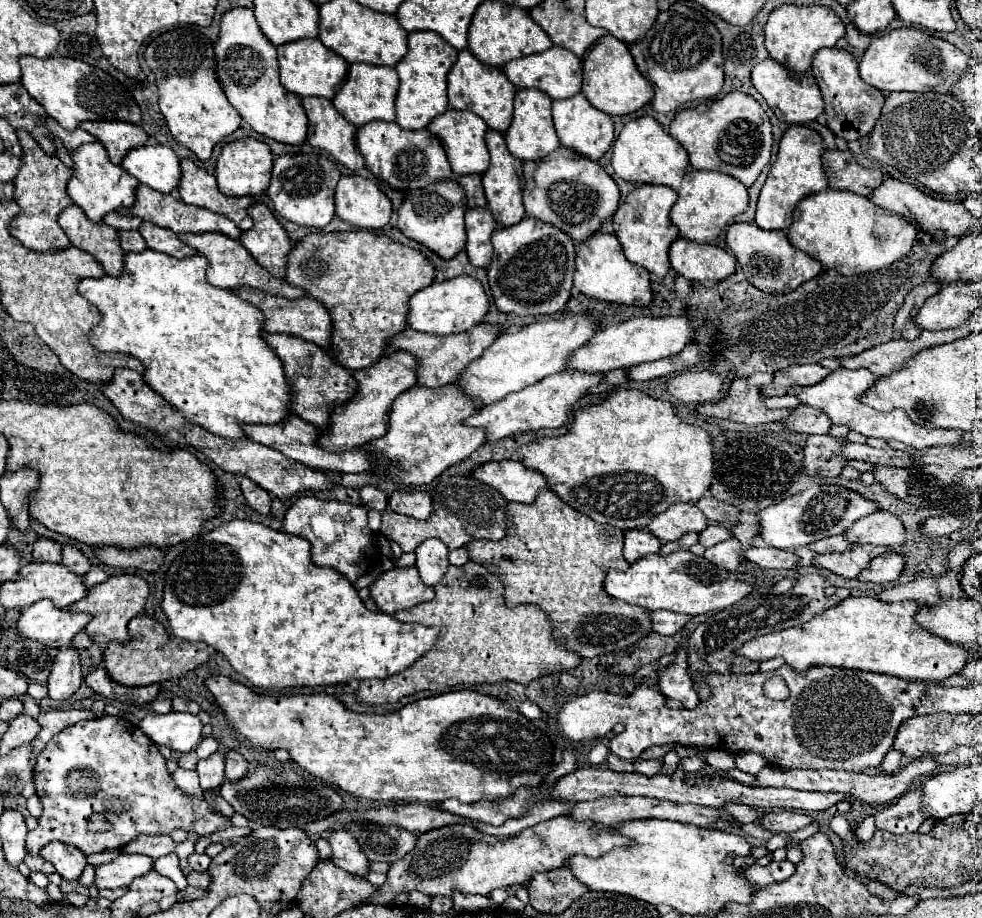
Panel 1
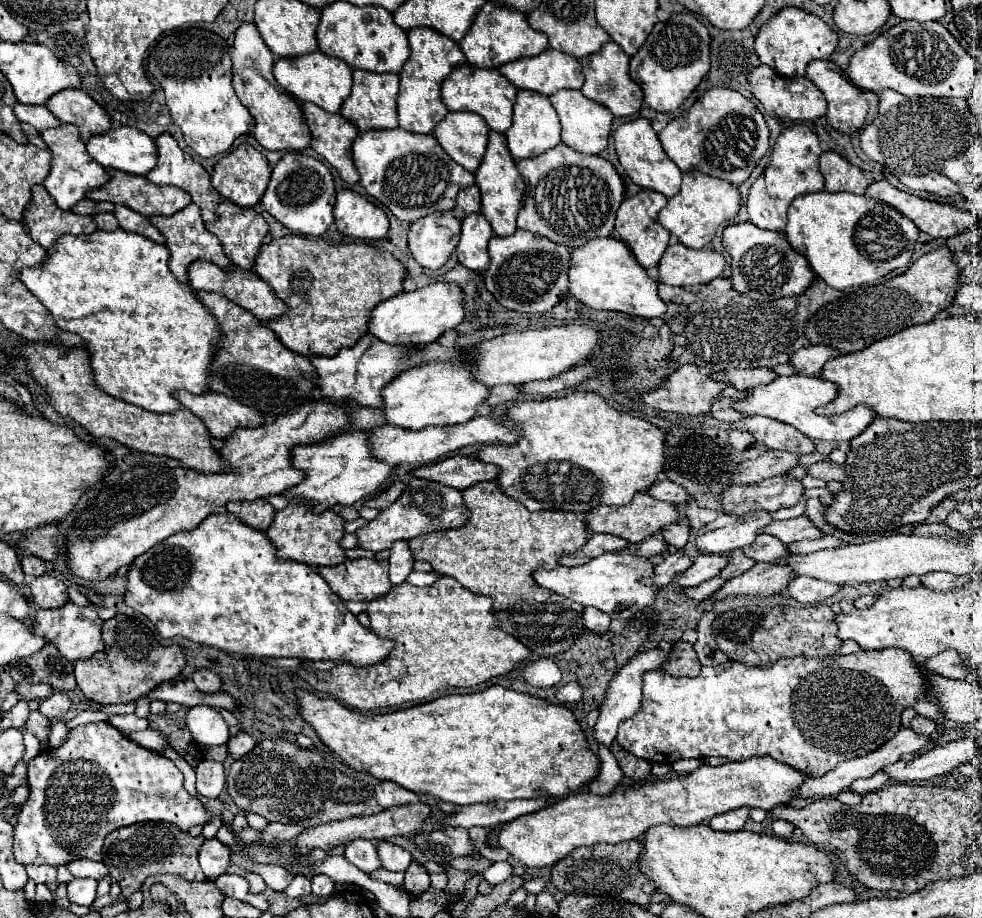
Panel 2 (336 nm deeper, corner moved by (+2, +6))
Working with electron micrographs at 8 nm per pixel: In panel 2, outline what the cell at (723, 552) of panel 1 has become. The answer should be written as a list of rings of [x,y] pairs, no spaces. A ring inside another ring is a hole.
[[[674,552],[674,554],[668,554],[664,558],[662,564],[656,566],[656,576],[654,578],[644,578],[642,582],[644,584],[654,584],[654,586],[668,586],[680,572],[686,572],[690,566],[692,566],[692,560],[688,554],[684,552]]]

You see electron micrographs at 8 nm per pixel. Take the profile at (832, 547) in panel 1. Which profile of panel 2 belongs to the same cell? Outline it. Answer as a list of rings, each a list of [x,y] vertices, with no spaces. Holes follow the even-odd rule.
[[[762,534],[754,540],[754,544],[744,548],[744,554],[754,562],[774,562],[788,554],[788,546],[770,534]]]

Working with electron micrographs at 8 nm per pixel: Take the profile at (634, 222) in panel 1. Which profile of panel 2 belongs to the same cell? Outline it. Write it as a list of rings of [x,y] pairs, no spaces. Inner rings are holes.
[[[640,190],[636,196],[626,198],[616,212],[616,232],[620,234],[620,240],[624,244],[628,244],[628,248],[634,252],[634,256],[642,268],[658,266],[658,262],[670,242],[670,232],[658,222],[658,212],[666,206],[666,202],[668,202],[668,198],[664,194],[658,194],[654,190]]]

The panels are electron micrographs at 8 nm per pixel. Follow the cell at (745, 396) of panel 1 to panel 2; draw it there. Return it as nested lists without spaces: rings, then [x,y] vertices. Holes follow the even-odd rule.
[[[684,364],[676,372],[670,374],[670,378],[664,382],[664,386],[658,386],[656,390],[642,394],[642,400],[650,408],[656,408],[656,410],[666,410],[666,412],[678,412],[678,414],[696,416],[696,414],[708,414],[710,408],[712,408],[712,404],[722,398],[722,390],[724,388],[726,388],[726,382],[716,382],[710,376],[702,374],[696,366]]]

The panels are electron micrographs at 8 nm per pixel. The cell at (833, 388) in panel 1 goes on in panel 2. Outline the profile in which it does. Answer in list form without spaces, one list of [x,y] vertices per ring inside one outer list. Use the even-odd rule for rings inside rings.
[[[794,374],[794,376],[780,376],[766,386],[756,386],[754,390],[748,392],[748,396],[744,400],[736,402],[734,408],[744,414],[760,414],[760,416],[768,416],[772,420],[790,424],[796,430],[800,430],[804,436],[814,438],[814,440],[828,440],[828,442],[852,440],[868,428],[868,424],[874,420],[876,414],[866,404],[860,404],[838,416],[818,416],[814,410],[822,404],[832,402],[836,398],[836,394],[838,394],[836,384],[830,384],[828,380],[824,380],[820,376]]]

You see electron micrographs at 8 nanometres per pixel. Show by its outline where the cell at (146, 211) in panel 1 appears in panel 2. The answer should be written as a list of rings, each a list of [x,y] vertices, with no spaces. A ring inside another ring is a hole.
[[[108,170],[108,174],[112,176],[112,180],[108,184],[104,184],[104,186],[100,186],[100,188],[86,194],[90,200],[96,200],[96,202],[108,200],[108,202],[114,202],[114,204],[124,204],[124,206],[144,214],[146,218],[150,218],[150,216],[172,216],[174,212],[184,210],[188,204],[192,204],[192,198],[182,188],[156,186],[144,176],[134,176],[134,174],[120,172],[120,170]]]

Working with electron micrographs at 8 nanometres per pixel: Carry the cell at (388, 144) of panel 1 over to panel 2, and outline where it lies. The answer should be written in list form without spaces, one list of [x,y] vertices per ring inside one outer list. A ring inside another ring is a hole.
[[[404,128],[366,130],[352,144],[360,184],[380,200],[398,220],[414,222],[436,210],[452,210],[456,194],[474,182],[474,174],[458,166],[432,134],[414,134]]]

